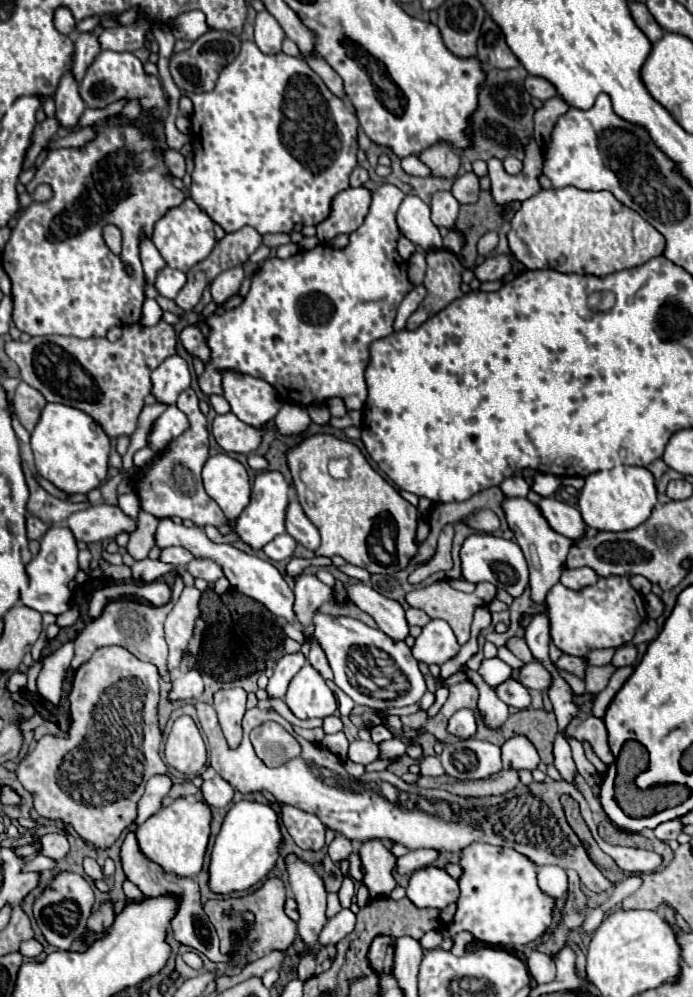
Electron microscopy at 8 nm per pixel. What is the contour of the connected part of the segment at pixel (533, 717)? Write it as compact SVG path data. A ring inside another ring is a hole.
M518 710L518 712L510 714L508 720L498 730L492 730L492 728L484 726L484 722L482 722L476 732L476 738L502 746L514 734L524 734L536 746L542 762L546 762L546 764L554 762L552 746L554 746L556 734L558 734L558 724L556 724L554 712Z

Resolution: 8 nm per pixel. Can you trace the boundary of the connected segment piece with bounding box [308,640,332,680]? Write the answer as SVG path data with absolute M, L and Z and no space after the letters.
M312 640L312 650L310 650L310 654L308 654L308 662L310 662L326 680L332 680L332 670L330 670L330 666L328 666L328 660L326 660L322 648L320 648L314 640Z

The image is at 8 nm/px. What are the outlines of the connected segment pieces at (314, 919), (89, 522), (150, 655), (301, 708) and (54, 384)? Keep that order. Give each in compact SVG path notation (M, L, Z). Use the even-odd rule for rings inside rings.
M288 856L286 858L288 864L288 876L290 876L290 888L294 892L294 898L298 902L298 912L300 912L300 920L298 920L298 936L304 942L304 950L306 954L300 958L298 964L298 978L300 980L308 980L314 974L314 966L316 966L316 956L322 948L318 936L322 932L322 928L326 926L328 918L326 918L326 890L322 884L322 878L314 872L312 864L308 862L300 862L296 856Z
M94 504L86 510L70 514L64 522L76 540L84 542L100 542L114 538L120 532L132 532L136 528L136 520L124 516L118 506Z
M178 576L174 582L174 590L172 590L172 598L168 604L160 606L160 608L138 608L138 600L112 600L106 604L104 612L100 618L92 620L74 640L74 660L72 660L72 670L80 668L84 662L90 660L90 656L102 648L102 646L124 646L126 650L130 650L136 658L144 660L144 662L152 662L158 668L158 674L164 682L170 682L170 672L166 666L166 658L168 658L168 646L164 642L164 630L162 624L168 616L168 612L172 610L172 606L176 604L180 592L184 588L182 578Z
M310 664L292 678L284 702L300 720L326 718L338 708L332 690Z
M158 322L152 328L140 328L140 324L126 326L122 338L116 342L108 342L106 338L88 338L80 340L74 336L38 336L28 342L10 340L6 344L6 354L20 366L20 376L32 388L36 388L48 402L66 404L78 410L84 410L110 438L132 436L138 428L138 416L144 408L144 398L152 390L150 374L158 368L168 356L176 354L178 336L174 328L166 322Z

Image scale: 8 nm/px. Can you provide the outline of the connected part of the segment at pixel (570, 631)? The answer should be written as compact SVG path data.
M624 576L598 578L596 584L582 590L570 590L562 584L556 584L550 590L550 600L546 596L548 618L550 618L550 636L552 642L572 656L584 658L590 650L598 648L618 648L630 642L636 634L636 628L646 618L644 598L632 588Z

